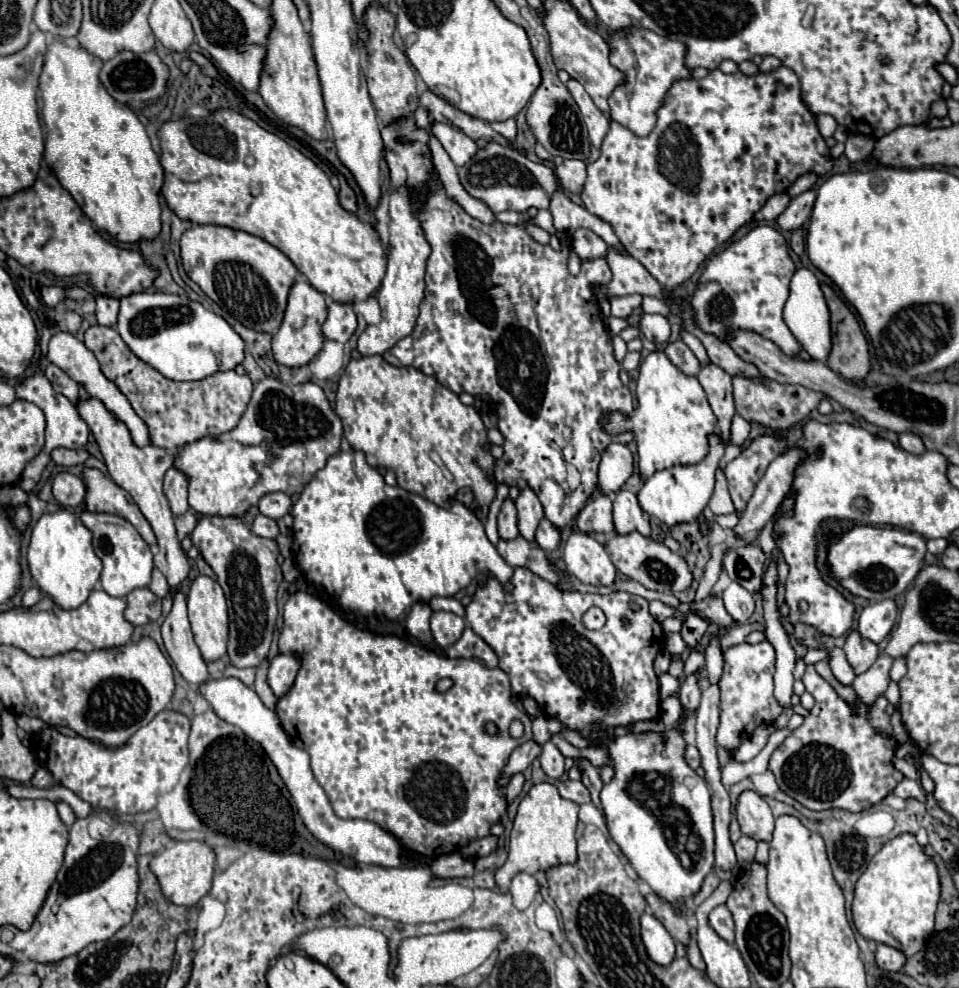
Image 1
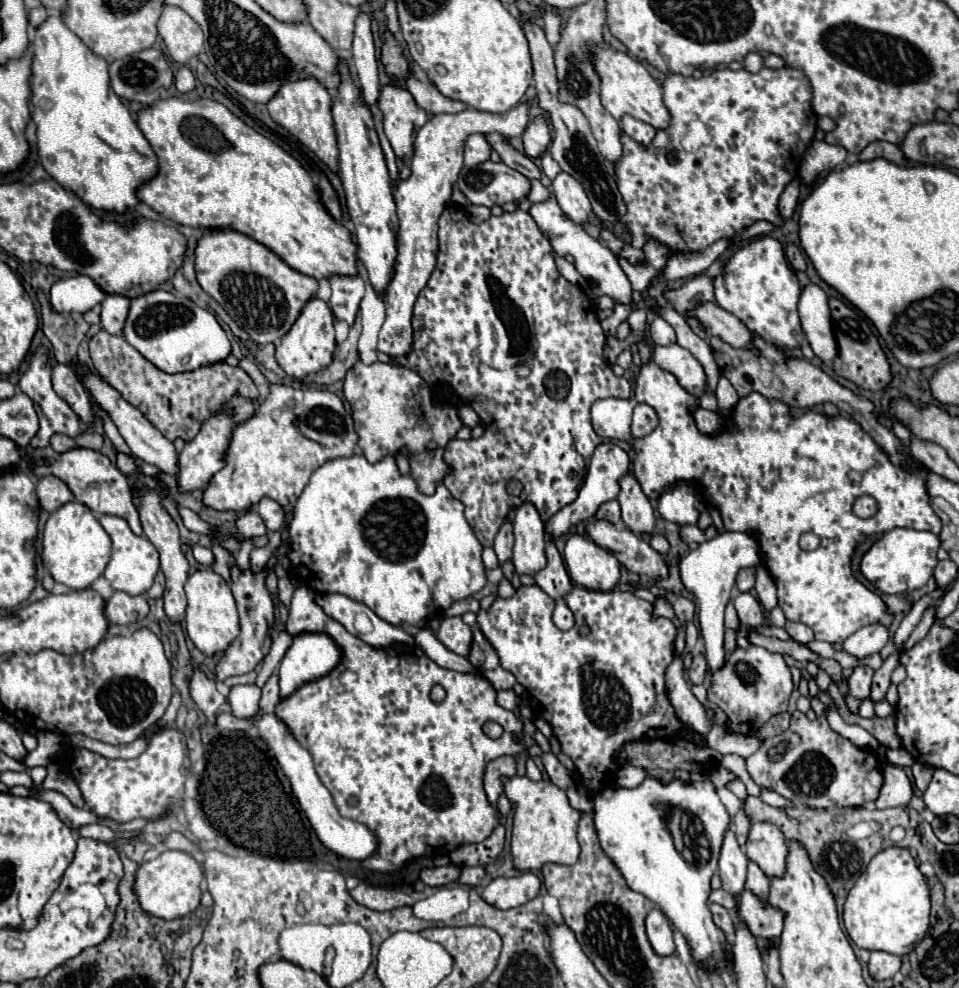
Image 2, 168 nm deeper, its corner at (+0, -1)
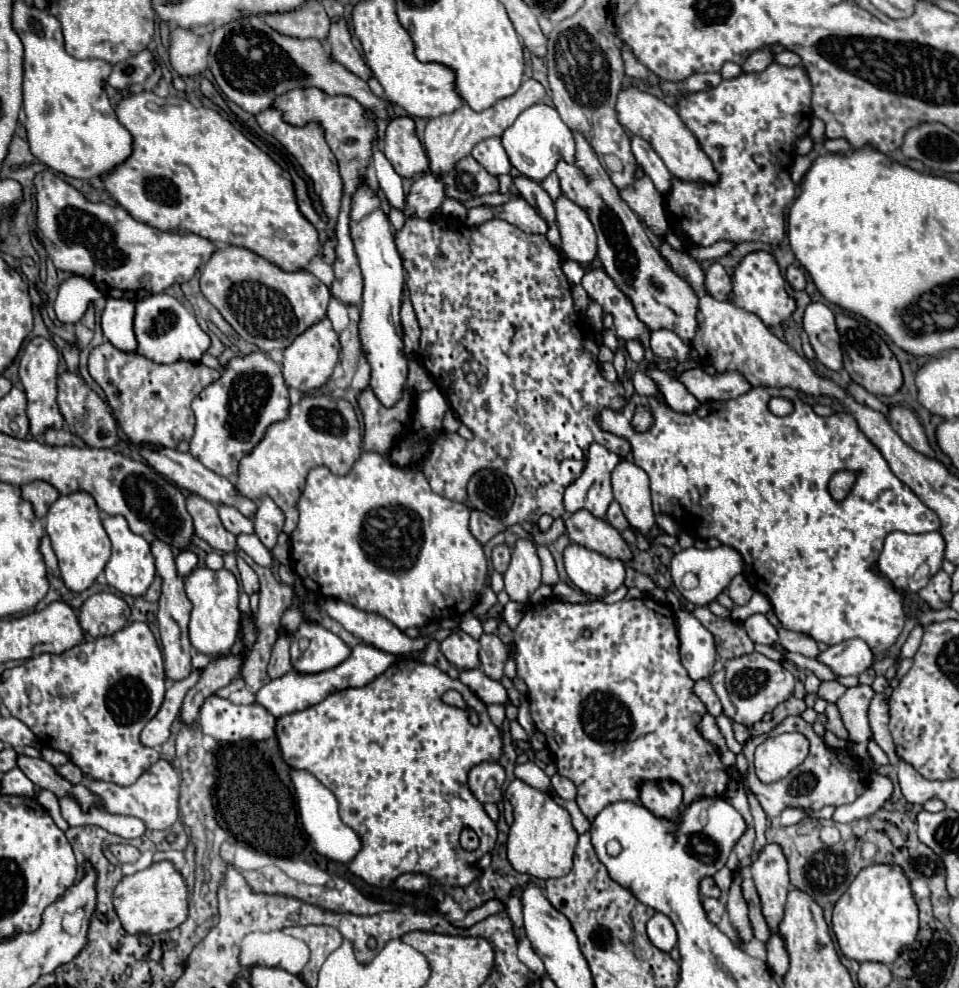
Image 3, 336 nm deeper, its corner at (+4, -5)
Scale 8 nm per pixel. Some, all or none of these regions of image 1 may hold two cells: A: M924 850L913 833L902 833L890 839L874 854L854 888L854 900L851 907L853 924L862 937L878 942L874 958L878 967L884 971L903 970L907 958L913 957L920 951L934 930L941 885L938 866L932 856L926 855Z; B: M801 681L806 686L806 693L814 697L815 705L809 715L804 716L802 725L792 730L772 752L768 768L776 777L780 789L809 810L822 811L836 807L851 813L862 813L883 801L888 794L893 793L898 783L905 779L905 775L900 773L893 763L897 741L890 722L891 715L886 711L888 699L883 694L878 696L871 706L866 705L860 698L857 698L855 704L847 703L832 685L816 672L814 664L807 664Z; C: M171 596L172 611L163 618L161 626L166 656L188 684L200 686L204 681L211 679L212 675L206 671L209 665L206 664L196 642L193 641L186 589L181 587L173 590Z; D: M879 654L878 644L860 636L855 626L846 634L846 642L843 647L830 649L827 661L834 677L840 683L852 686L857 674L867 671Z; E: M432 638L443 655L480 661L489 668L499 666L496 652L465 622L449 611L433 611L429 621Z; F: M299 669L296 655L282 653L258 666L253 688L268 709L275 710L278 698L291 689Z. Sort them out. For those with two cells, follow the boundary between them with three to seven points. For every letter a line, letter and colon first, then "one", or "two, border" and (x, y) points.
A: two, border (878, 943), (882, 941), (890, 944), (897, 948), (906, 958)
B: one
C: one
D: two, border (840, 648), (843, 650), (851, 667), (857, 673)
E: two, border (466, 623), (459, 637), (443, 650)
F: two, border (269, 661), (266, 669), (266, 681), (277, 698)

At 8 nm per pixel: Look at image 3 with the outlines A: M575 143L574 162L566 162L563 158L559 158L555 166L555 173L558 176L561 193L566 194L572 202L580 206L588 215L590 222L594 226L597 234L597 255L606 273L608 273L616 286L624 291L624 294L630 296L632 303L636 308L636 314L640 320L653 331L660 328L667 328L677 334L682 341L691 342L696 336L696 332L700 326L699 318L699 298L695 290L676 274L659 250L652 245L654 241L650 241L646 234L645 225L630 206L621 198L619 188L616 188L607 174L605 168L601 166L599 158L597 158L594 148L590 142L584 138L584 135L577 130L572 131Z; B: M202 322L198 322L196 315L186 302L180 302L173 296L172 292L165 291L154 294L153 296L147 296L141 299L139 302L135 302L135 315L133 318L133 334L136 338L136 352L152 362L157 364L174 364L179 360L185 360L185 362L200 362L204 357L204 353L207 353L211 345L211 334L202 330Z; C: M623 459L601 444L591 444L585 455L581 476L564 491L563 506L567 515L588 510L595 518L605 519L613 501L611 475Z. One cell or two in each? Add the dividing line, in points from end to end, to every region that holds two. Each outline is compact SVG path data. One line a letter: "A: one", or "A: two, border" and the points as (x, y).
A: one
B: one
C: one

